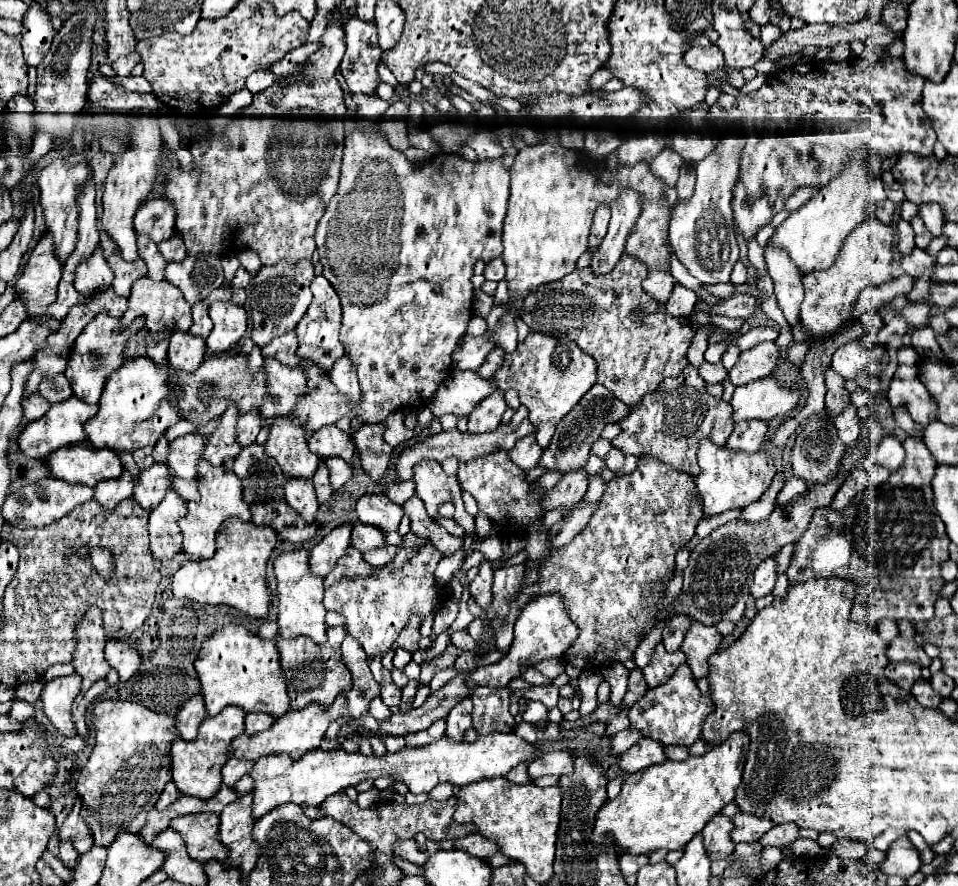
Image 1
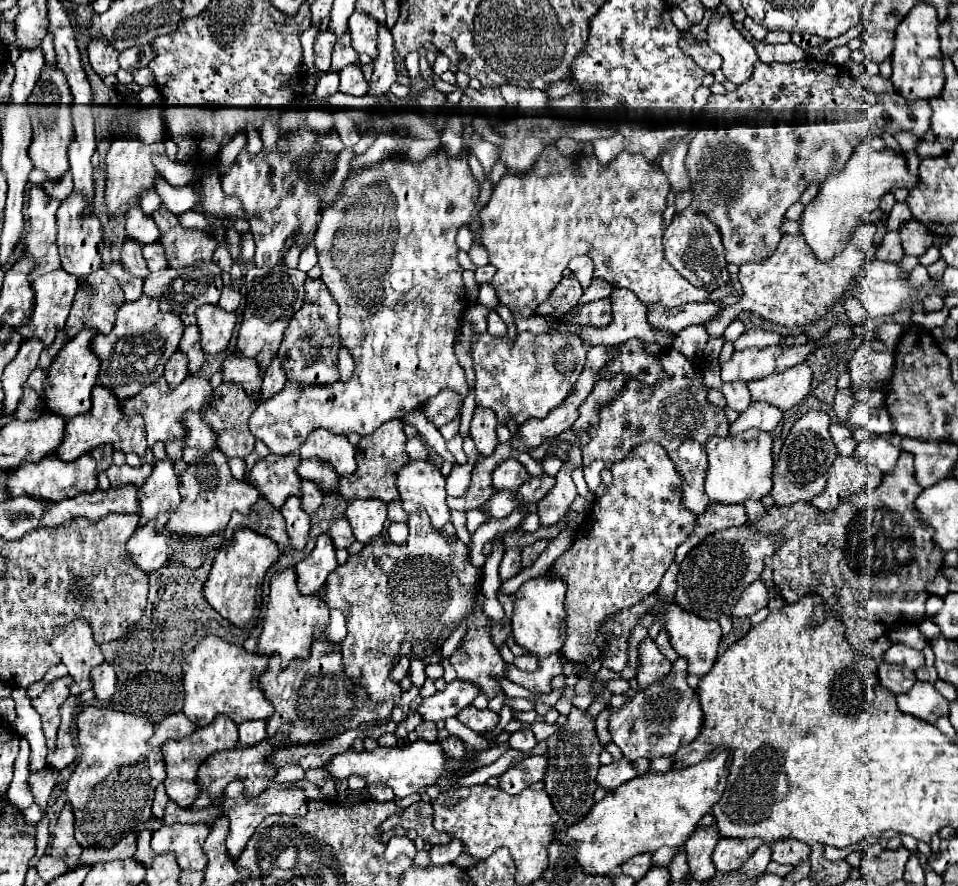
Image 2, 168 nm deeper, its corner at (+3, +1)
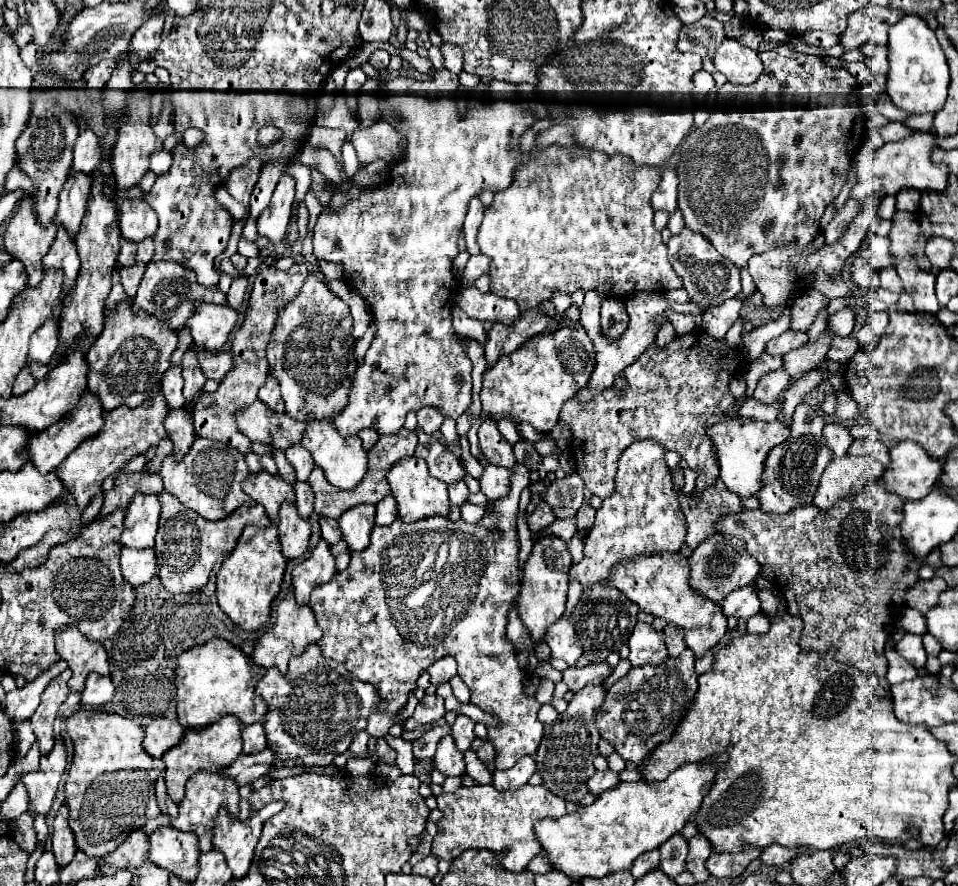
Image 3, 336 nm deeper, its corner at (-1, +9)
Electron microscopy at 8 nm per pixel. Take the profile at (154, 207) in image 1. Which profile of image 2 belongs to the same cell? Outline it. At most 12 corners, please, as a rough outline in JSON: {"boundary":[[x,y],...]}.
{"boundary":[[140,207],[126,213],[126,237],[140,245],[158,241],[160,231]]}

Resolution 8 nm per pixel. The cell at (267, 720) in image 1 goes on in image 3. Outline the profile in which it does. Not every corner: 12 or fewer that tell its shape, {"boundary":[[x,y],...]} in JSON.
{"boundary":[[262,723],[242,727],[244,753],[268,745]]}

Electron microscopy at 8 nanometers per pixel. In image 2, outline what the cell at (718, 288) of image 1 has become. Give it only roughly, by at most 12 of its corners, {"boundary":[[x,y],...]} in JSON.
{"boundary":[[548,145],[478,215],[490,285],[530,317],[576,255],[642,303],[710,293],[664,259],[642,155]]}

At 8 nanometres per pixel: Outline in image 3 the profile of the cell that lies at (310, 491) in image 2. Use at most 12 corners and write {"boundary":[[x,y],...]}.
{"boundary":[[296,481],[296,507],[300,515],[314,511],[314,493],[308,481]]}

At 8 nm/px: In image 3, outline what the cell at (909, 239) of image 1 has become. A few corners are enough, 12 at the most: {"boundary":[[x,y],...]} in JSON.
{"boundary":[[874,235],[866,245],[874,269],[892,265],[890,239]]}

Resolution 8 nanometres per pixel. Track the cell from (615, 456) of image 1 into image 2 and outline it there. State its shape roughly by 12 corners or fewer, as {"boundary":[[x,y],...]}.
{"boundary":[[594,461],[584,467],[584,479],[588,491],[600,485],[600,471],[604,461]]}

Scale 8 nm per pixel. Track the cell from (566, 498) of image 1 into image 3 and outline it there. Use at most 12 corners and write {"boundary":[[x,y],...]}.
{"boundary":[[538,503],[528,517],[532,533],[552,525],[554,511],[548,503]]}

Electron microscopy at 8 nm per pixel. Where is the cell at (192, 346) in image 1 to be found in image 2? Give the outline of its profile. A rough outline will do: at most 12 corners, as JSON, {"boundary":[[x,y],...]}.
{"boundary":[[176,351],[164,369],[168,387],[178,387],[188,375],[188,359]]}

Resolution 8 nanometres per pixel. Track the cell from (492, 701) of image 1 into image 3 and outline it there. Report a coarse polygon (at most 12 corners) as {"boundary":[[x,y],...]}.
{"boundary":[[466,715],[456,717],[452,737],[460,751],[476,739],[474,725]]}

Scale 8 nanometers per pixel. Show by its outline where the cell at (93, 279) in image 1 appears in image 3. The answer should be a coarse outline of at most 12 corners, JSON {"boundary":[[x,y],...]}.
{"boundary":[[72,171],[60,191],[56,223],[72,239],[88,211],[92,181]]}

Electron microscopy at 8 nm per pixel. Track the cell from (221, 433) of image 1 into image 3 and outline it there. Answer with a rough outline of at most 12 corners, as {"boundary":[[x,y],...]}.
{"boundary":[[170,411],[164,427],[174,441],[174,457],[184,459],[194,439],[192,413]]}

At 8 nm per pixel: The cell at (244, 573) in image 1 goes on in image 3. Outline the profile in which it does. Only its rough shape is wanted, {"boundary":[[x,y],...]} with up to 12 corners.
{"boundary":[[248,525],[216,577],[220,609],[268,623],[286,557],[276,525]]}

